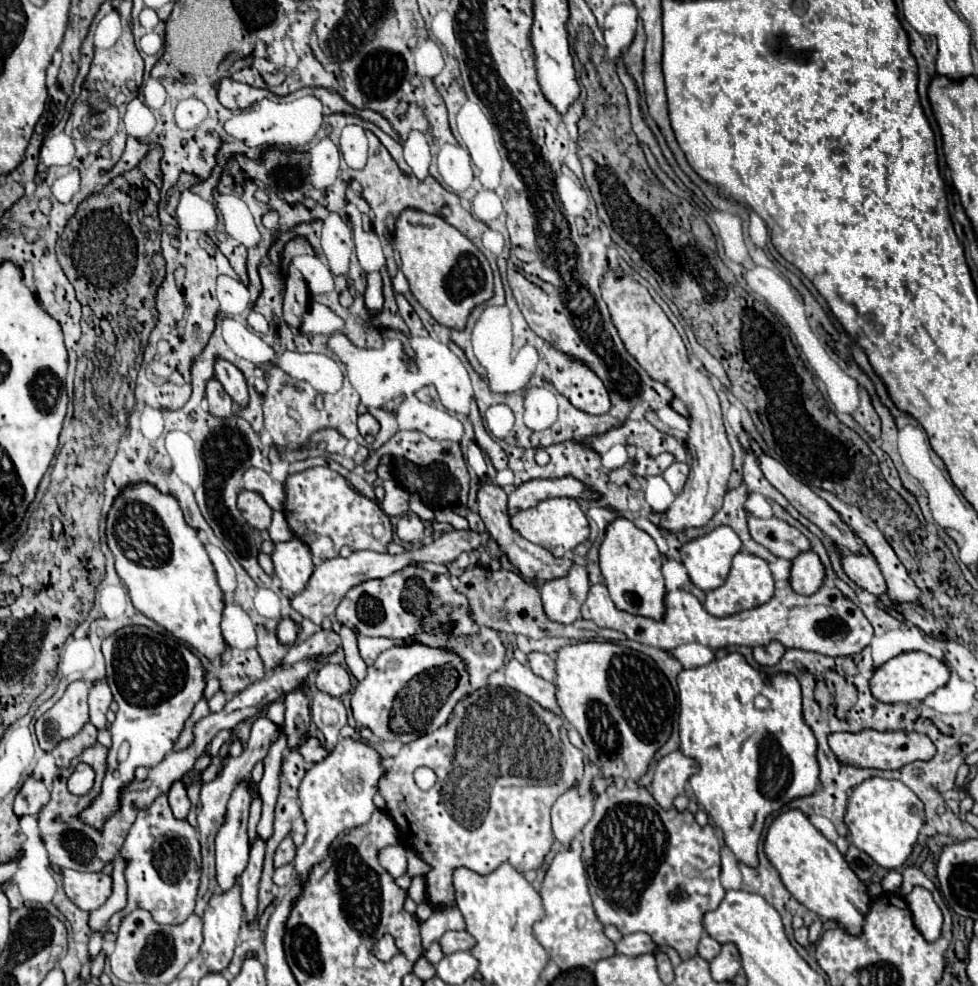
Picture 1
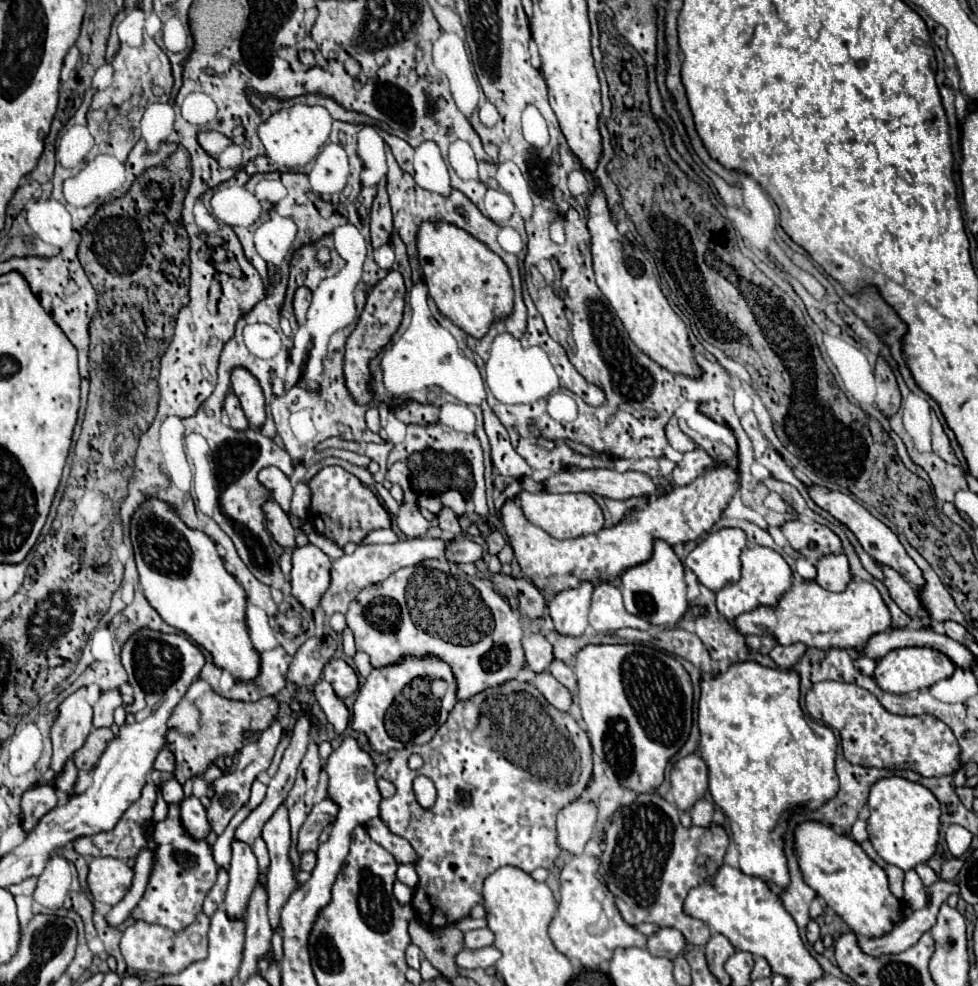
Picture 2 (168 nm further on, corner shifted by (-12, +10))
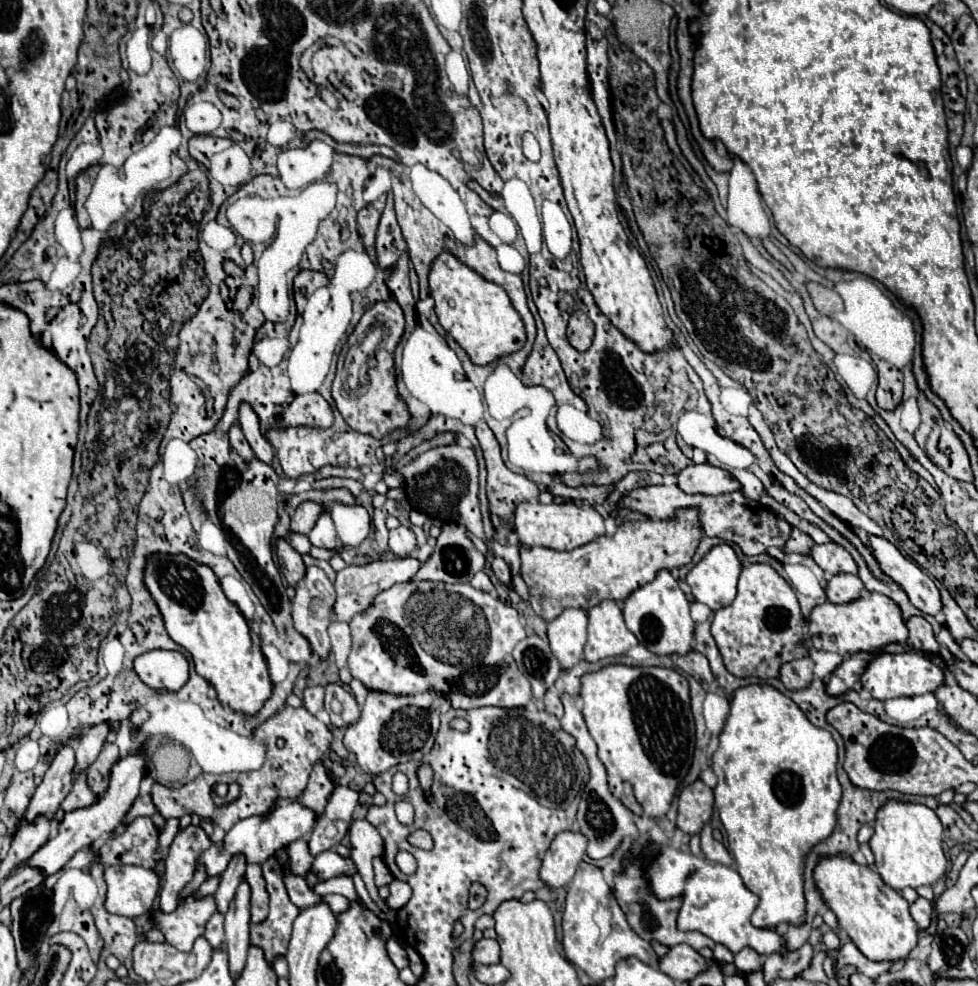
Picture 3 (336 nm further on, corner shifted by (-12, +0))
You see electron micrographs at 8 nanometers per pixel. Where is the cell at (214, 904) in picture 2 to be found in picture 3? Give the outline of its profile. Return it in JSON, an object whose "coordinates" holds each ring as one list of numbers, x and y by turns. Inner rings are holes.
{"coordinates":[[214,913,206,925,206,933,204,933,206,941,212,945,212,949,220,949,224,951,224,915]]}

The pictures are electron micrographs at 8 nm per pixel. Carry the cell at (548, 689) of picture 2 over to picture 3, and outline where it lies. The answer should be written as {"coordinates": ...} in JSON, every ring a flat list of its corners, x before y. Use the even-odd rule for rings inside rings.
{"coordinates":[[548,689,548,693,544,695,544,709,552,715,556,715,560,719,560,715,564,715,564,707,560,701,560,695,556,693,556,689]]}

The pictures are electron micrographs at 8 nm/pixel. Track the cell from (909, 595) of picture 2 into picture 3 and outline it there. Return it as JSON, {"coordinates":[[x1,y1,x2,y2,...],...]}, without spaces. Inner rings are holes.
{"coordinates":[[910,617,906,621,906,625,908,625,908,631,910,631,908,643,916,651,920,651,924,655,930,655,932,659,938,659,940,657,940,643,936,641,936,637,932,633,930,623,924,617]]}

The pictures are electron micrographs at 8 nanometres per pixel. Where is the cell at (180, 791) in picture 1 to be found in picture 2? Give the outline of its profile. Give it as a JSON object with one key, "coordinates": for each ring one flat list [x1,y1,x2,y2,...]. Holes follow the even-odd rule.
{"coordinates":[[186,797,180,803,180,819,182,825,188,829,188,833,192,833,192,837,206,837,210,831,210,823,206,819,206,809,200,803,198,797]]}

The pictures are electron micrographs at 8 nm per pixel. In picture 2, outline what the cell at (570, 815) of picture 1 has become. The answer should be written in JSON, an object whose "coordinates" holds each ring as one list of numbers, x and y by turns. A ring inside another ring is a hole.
{"coordinates":[[578,797,558,813,558,843,570,853,582,853,584,845,594,833,594,821,598,815,596,801]]}

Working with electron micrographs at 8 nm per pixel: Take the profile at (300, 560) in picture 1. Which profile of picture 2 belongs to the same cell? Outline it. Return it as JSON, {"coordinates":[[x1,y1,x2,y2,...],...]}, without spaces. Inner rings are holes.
{"coordinates":[[308,543,292,551,292,595,312,611,330,585,330,559,316,545]]}

